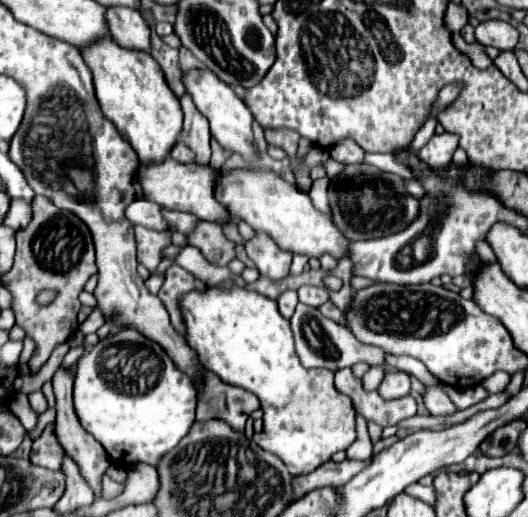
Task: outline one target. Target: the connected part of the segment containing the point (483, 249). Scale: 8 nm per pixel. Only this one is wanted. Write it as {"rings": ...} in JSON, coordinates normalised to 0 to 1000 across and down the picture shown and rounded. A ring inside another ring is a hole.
{"rings":[[[905,468],[902,482],[919,513],[928,513],[941,505],[932,480],[922,468]]]}

